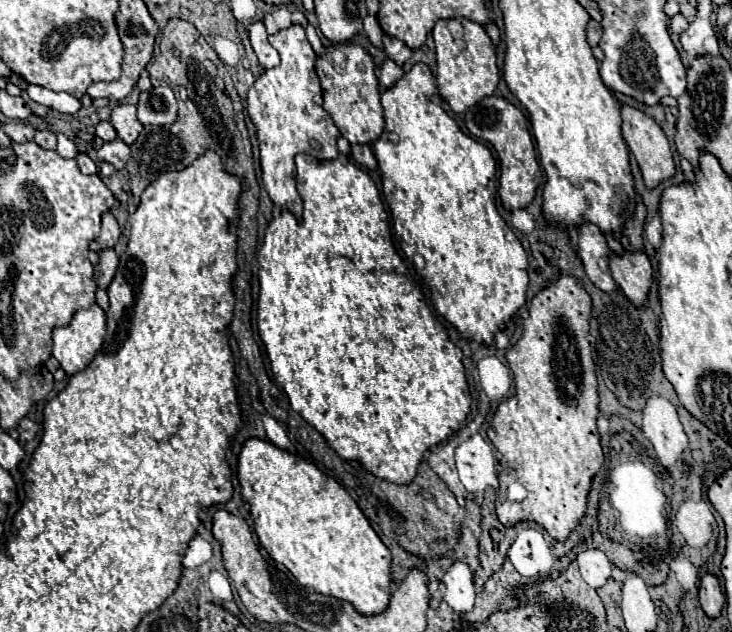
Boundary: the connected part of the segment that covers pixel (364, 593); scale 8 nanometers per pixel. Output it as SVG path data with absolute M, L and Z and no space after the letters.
M249 439L239 453L239 483L243 499L251 505L255 533L265 551L283 563L293 577L321 595L343 599L361 615L379 615L387 609L391 599L391 551L377 537L367 517L351 495L331 477L321 473L313 463L291 455L269 441Z

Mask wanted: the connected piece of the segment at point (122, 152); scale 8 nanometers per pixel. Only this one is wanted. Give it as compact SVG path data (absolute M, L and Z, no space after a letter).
M121 139L113 141L113 143L105 143L99 151L97 151L97 161L99 163L111 163L115 169L123 169L129 161L129 147L125 143L121 143Z

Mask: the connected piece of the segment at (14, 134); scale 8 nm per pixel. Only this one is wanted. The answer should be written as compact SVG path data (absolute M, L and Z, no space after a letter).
M7 123L5 133L15 141L15 143L27 143L33 141L35 129L29 123Z

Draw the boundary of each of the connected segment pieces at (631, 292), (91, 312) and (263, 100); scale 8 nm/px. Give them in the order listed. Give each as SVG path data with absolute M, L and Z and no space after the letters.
M643 251L623 253L623 257L611 255L611 275L633 307L643 309L647 305L653 269Z
M99 305L75 313L67 327L53 331L51 355L59 361L67 377L83 371L103 345L105 313Z
M291 25L269 37L269 43L277 49L281 65L267 69L247 95L247 111L257 127L259 139L262 185L265 185L271 201L297 217L301 223L303 201L295 189L295 155L305 153L319 161L337 159L337 137L341 135L323 109L323 91L315 73L315 53L305 37L301 25Z

